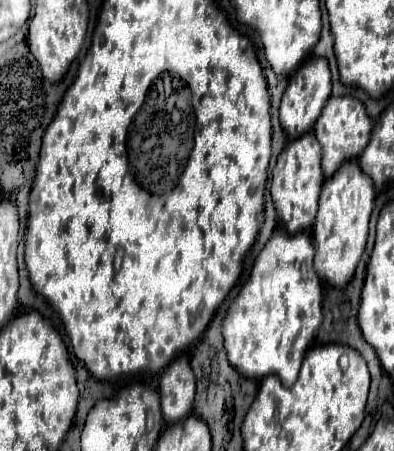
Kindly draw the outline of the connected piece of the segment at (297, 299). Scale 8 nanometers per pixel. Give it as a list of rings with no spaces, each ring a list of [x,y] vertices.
[[[280,226],[258,254],[246,284],[230,304],[222,324],[228,360],[240,376],[262,380],[274,374],[282,386],[296,382],[304,352],[322,322],[324,288],[320,288],[316,270],[312,270],[314,250],[308,234],[284,234]]]

